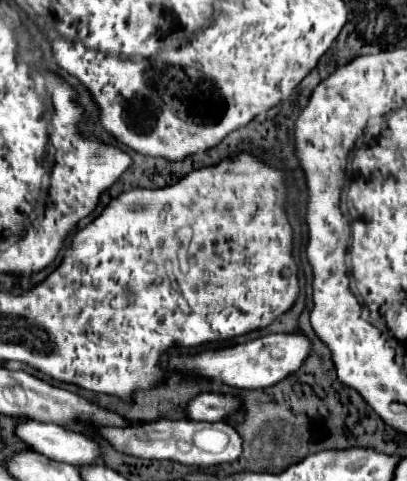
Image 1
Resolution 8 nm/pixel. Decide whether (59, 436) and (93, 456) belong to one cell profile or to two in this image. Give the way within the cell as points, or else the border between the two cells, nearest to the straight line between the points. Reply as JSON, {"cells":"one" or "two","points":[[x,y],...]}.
{"cells":"one","points":[[76,452]]}

